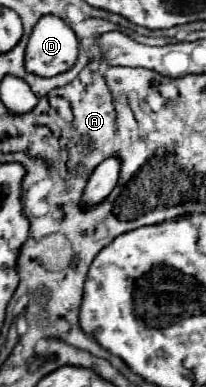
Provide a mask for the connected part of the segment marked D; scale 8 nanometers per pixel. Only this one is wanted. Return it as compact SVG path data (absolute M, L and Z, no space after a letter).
M43 16L29 38L25 68L37 76L55 76L67 72L77 60L79 40L61 18Z

